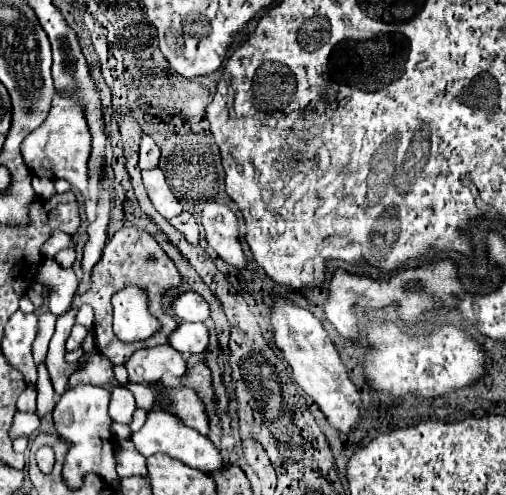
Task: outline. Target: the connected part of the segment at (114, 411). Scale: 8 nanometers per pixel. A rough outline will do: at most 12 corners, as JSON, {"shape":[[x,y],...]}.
{"shape":[[116,386],[110,396],[110,416],[130,424],[134,394],[126,386]]}

